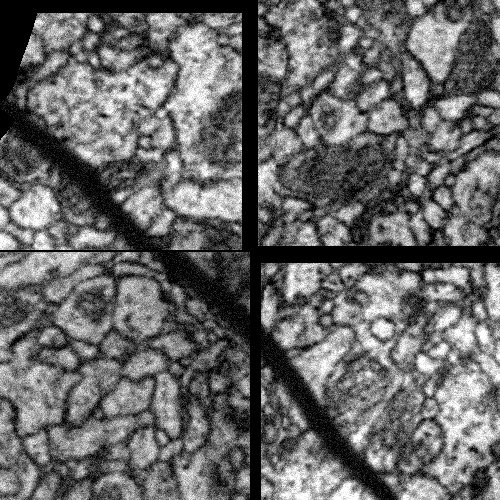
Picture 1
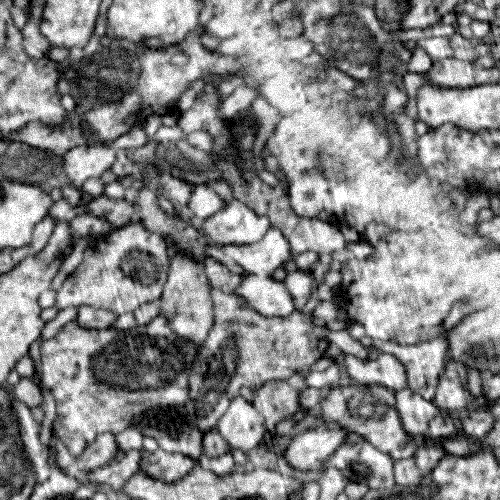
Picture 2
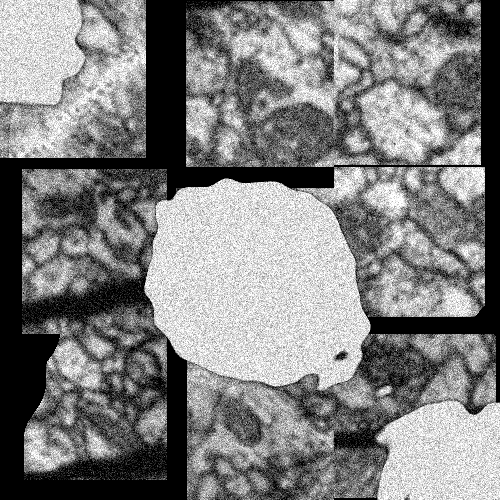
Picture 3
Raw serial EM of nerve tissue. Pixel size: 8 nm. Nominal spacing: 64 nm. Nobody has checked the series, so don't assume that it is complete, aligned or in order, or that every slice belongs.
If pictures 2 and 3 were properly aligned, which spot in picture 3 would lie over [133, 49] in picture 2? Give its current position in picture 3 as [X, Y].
[440, 94]

